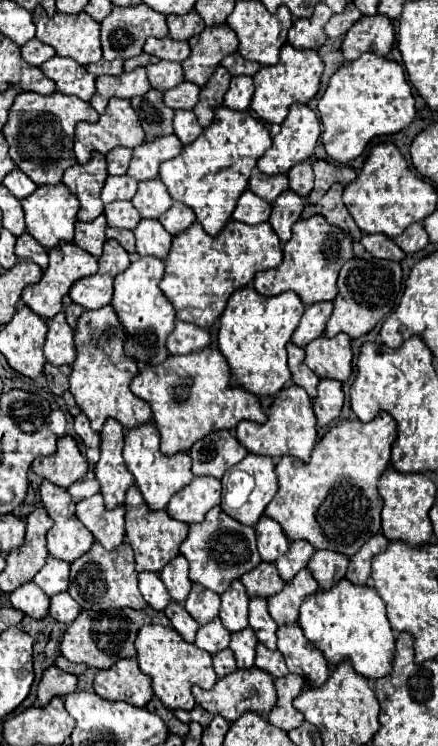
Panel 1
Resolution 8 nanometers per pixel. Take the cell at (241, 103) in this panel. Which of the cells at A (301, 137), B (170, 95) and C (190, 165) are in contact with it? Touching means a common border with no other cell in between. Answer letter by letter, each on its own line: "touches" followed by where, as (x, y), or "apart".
A: apart
B: apart
C: touches (235, 109)

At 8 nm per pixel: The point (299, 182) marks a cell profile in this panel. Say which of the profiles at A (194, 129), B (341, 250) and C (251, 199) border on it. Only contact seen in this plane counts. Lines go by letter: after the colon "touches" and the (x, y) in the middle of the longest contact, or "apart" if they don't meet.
A: apart
B: apart
C: apart

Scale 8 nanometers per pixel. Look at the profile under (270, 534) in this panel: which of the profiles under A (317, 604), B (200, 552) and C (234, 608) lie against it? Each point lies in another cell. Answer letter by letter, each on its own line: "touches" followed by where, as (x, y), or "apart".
A: apart
B: touches (256, 544)
C: apart

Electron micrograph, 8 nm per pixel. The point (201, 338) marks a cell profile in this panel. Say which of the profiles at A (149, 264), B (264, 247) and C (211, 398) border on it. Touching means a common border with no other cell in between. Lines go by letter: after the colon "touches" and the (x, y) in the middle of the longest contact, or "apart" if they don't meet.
A: touches (168, 336)
B: touches (192, 323)
C: touches (190, 352)

